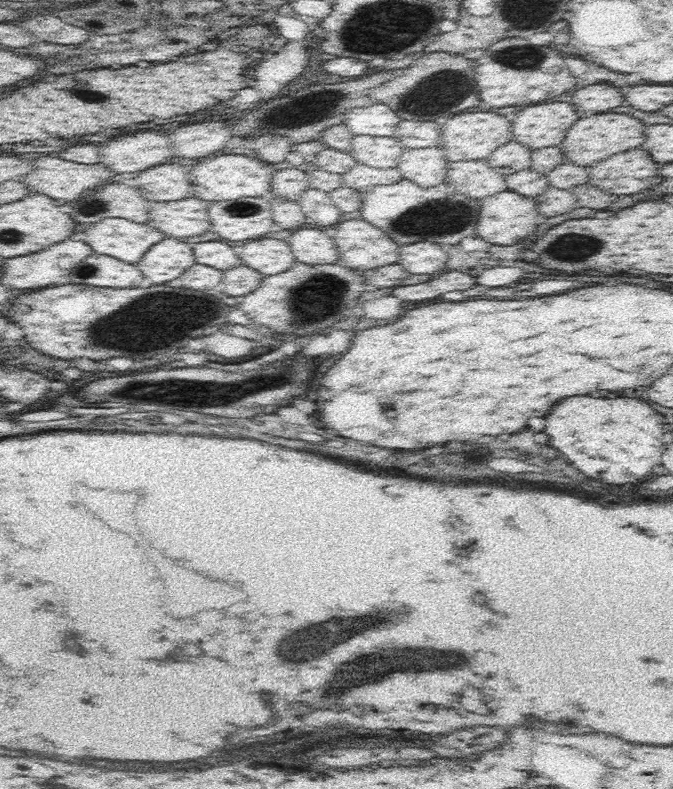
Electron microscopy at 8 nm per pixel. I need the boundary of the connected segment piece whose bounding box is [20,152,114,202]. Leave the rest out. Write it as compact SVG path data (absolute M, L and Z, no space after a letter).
M43 156L32 160L31 171L20 180L31 192L42 193L52 197L57 202L71 202L84 193L96 191L109 182L114 173L104 163L80 164L64 160L62 157Z

